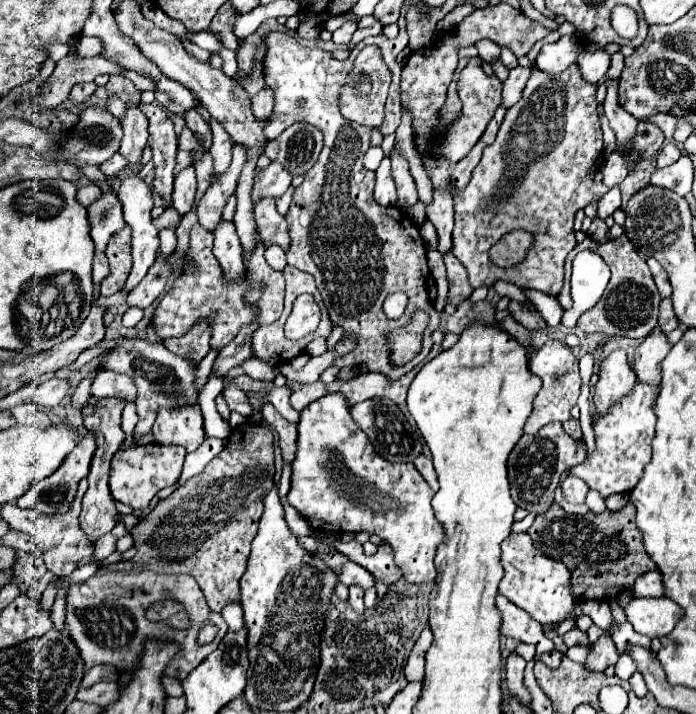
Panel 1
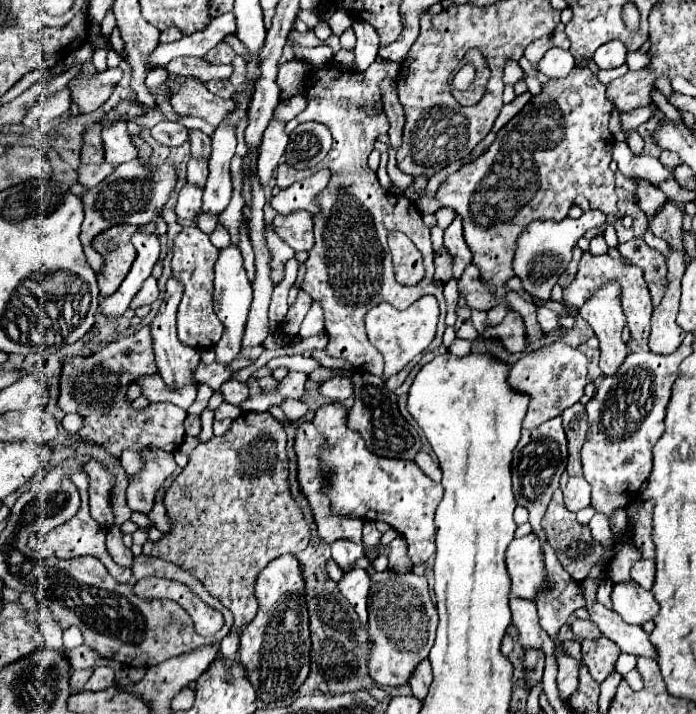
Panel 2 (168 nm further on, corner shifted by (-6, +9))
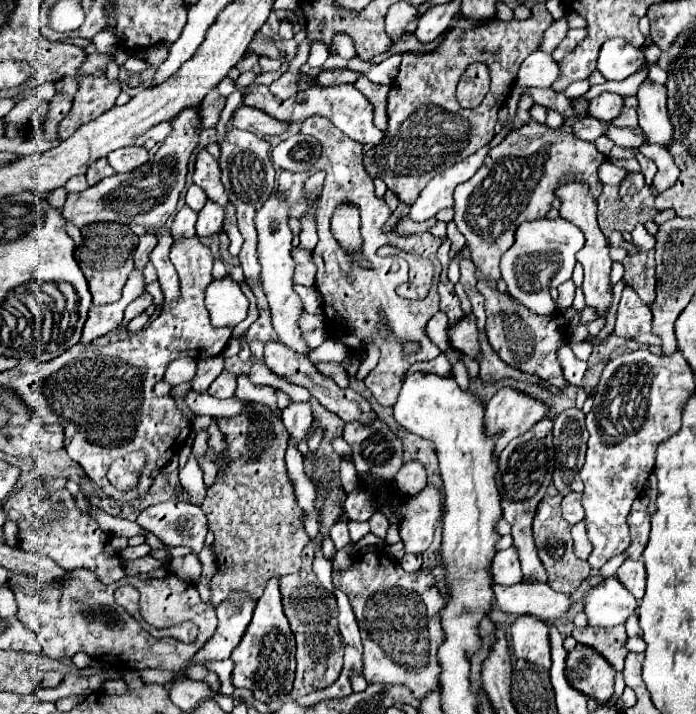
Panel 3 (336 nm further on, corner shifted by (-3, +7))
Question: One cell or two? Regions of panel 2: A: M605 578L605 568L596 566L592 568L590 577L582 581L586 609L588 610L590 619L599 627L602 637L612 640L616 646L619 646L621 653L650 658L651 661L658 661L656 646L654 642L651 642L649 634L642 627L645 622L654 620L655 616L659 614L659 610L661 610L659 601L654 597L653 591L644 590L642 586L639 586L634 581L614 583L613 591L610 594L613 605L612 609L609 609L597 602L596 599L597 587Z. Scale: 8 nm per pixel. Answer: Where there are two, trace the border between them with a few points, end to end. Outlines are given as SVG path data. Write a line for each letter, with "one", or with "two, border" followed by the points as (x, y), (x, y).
A: two, border (612, 608), (628, 623), (641, 625)

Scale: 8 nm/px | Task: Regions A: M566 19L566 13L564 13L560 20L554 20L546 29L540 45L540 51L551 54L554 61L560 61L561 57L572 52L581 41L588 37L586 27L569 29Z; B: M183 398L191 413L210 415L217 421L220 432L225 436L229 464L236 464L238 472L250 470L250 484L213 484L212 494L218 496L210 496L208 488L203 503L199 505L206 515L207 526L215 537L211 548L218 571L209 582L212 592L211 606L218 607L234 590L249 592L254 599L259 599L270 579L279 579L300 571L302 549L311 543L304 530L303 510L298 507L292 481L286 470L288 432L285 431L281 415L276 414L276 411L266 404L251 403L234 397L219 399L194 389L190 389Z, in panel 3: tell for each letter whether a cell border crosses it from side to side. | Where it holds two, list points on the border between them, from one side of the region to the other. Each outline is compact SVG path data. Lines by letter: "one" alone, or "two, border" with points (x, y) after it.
A: two, border (568, 28), (566, 35), (557, 44), (551, 55)
B: two, border (251, 403), (234, 415), (220, 416), (215, 419)

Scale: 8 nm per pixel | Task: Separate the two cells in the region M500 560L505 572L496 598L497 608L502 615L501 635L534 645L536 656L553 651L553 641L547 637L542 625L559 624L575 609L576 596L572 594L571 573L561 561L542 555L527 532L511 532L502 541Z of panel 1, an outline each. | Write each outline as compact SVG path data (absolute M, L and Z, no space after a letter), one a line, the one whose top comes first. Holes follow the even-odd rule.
M511 532L502 541L500 560L505 575L498 587L498 594L524 609L535 621L542 625L559 624L575 609L576 596L572 594L571 573L561 561L542 555L527 532Z
M500 594L497 595L496 605L502 615L501 635L512 637L517 642L534 645L536 656L543 656L554 650L553 641L543 631L542 624L535 621L524 609Z

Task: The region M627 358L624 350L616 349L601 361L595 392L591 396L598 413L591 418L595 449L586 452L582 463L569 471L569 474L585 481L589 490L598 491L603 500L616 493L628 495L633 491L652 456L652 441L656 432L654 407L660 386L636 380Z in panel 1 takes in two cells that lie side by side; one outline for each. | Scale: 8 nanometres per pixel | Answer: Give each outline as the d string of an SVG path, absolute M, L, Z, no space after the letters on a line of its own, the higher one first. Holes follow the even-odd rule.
M616 349L601 361L595 392L591 396L598 414L606 413L609 407L633 389L636 374L627 358L624 350Z
M636 380L630 393L616 401L606 413L592 416L595 449L586 452L582 463L571 467L569 474L585 481L589 490L598 491L603 500L616 493L628 495L633 491L652 456L652 441L656 432L654 407L659 393L659 385L651 386Z

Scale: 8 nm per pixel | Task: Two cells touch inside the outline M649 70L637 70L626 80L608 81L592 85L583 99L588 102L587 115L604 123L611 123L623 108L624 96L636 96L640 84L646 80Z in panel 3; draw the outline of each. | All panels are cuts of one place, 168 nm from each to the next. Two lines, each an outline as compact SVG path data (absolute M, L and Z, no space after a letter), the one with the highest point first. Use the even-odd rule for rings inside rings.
M639 69L632 74L632 76L626 78L626 80L620 82L606 80L606 82L601 85L592 85L590 86L589 91L583 96L583 99L586 99L588 102L603 93L616 93L623 98L624 96L636 96L636 92L638 91L638 88L640 88L640 84L646 80L648 72L649 70L647 69Z
M603 93L588 101L587 115L604 123L611 123L623 108L623 97L616 93Z

